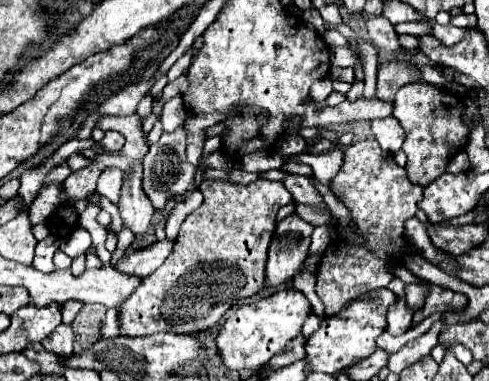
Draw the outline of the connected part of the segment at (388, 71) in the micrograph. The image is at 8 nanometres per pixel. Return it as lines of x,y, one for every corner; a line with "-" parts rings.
386,60
378,68
376,96
386,100
386,102
394,102
396,92
402,86
414,84
414,82
426,82
420,76
420,68
418,66
414,66
412,62
406,62
406,60

